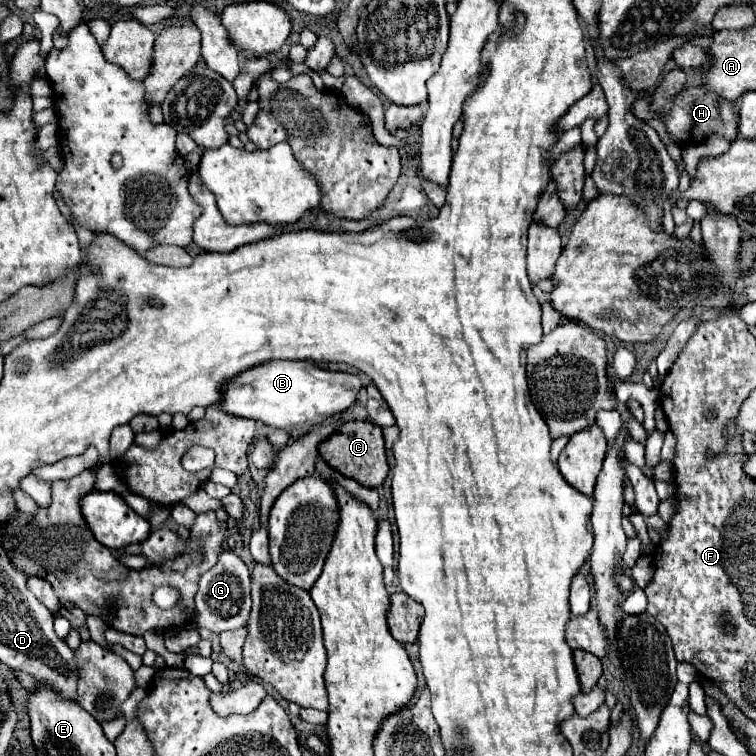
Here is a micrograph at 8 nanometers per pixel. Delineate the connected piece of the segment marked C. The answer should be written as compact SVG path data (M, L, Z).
M356 419L344 421L328 439L324 439L318 445L318 451L332 469L340 471L342 475L346 475L350 479L356 479L358 483L362 483L366 487L382 485L388 475L384 437L382 437L382 429L376 423L356 421Z

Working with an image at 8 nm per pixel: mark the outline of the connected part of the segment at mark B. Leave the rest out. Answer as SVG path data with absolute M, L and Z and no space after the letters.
M268 361L226 385L220 409L236 417L260 419L278 429L304 429L344 413L358 403L362 379L350 373L326 371L310 361Z

